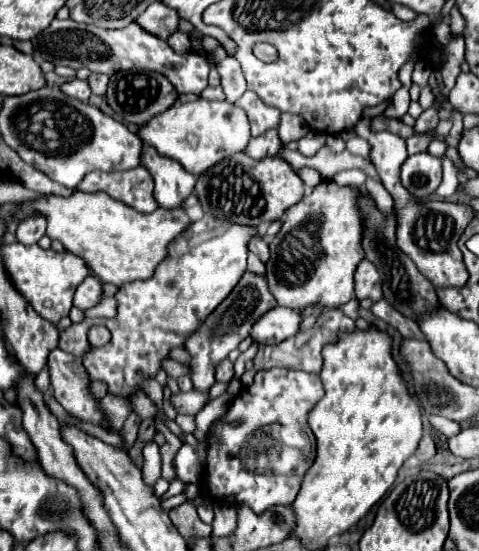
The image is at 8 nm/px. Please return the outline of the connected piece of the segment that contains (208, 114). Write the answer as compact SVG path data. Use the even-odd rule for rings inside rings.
M198 98L194 102L182 104L176 102L172 108L154 116L148 124L138 130L138 136L144 144L150 144L158 150L160 156L168 156L178 160L188 172L200 176L204 168L220 162L224 156L232 156L240 152L250 140L250 124L246 112L230 102L212 102Z

